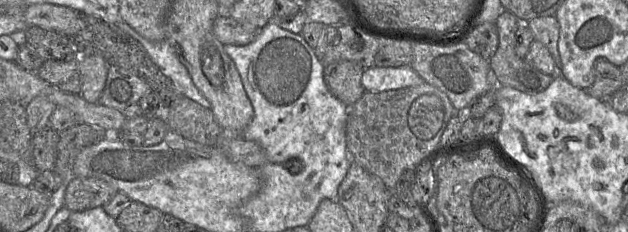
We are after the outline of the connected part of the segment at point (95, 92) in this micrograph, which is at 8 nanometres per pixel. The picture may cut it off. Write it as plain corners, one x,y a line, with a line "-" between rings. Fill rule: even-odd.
80,56
81,96
89,103
98,103
105,87
110,64
100,56

